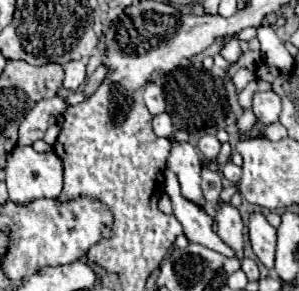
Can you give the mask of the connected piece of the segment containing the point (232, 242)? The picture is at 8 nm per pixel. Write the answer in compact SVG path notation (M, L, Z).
M229 203L217 207L217 223L219 223L217 235L235 251L235 257L241 261L243 259L243 237L241 237L243 223L241 223L239 211Z

